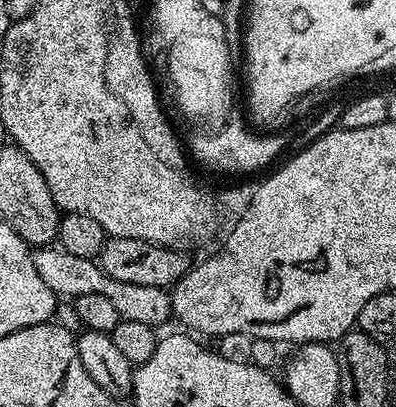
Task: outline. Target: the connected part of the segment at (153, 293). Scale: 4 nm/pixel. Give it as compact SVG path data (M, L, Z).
M55 244L36 249L34 256L37 272L41 272L41 280L45 280L45 284L49 284L49 288L57 296L66 296L74 300L87 293L104 293L113 300L120 319L141 320L141 324L149 324L156 328L162 327L161 324L167 317L172 317L171 296L164 287L118 282L99 267L98 261L78 258Z

